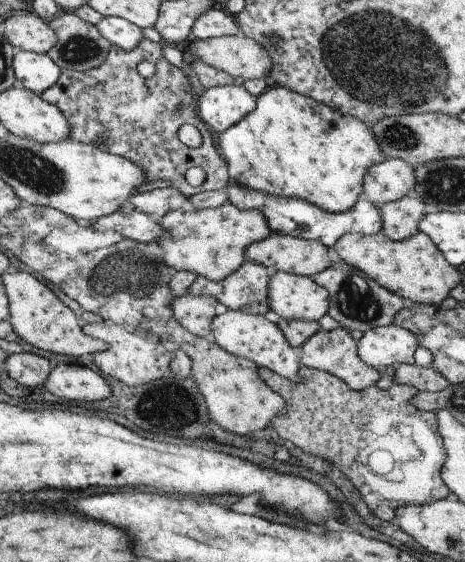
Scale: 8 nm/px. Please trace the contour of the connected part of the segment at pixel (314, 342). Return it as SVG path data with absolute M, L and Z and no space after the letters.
M341 327L329 332L322 330L317 332L300 347L299 351L301 366L336 375L342 382L345 382L346 386L349 386L349 389L365 390L369 386L377 385L377 382L381 379L380 371L365 364L359 358L357 341L352 338L351 332Z

